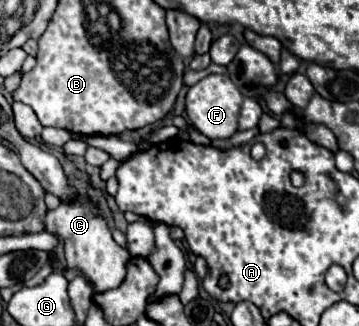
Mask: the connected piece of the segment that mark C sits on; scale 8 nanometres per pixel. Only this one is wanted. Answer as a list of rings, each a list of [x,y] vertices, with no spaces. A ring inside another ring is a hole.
[[[79,194],[75,200],[61,202],[55,210],[49,210],[45,216],[45,230],[59,234],[64,242],[67,269],[81,270],[81,274],[95,284],[95,292],[117,288],[125,280],[125,264],[129,262],[131,254],[113,240],[107,220],[99,214],[97,204],[89,196]]]

